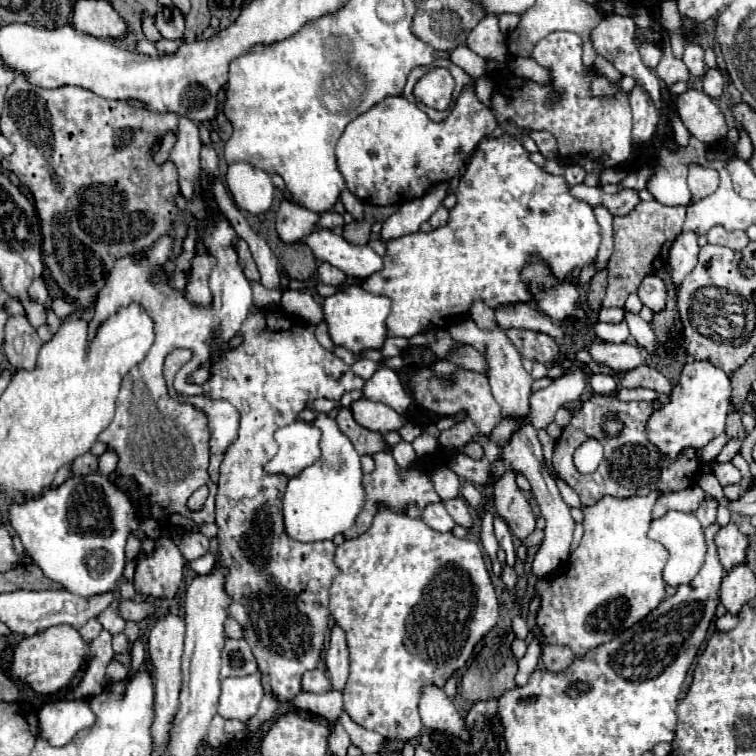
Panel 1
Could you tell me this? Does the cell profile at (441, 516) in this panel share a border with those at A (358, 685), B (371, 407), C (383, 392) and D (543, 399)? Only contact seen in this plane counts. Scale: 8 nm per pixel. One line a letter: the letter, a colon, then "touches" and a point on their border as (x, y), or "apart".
A: touches (433, 528)
B: apart
C: apart
D: apart

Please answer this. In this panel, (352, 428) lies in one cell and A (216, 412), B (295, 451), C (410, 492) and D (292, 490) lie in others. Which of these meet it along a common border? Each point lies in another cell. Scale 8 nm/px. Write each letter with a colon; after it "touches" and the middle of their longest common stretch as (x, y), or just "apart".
A: apart
B: apart
C: touches (380, 451)
D: touches (347, 437)

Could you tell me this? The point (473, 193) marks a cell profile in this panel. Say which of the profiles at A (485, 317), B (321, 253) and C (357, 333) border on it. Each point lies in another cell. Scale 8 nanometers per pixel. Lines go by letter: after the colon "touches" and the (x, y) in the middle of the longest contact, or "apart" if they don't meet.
A: touches (482, 302)
B: touches (375, 272)
C: touches (379, 295)

